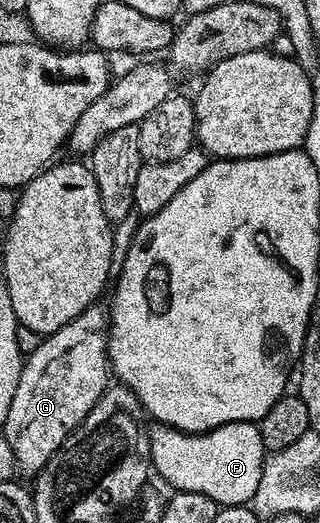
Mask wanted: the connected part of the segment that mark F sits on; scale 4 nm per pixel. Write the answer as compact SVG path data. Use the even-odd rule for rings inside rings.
M230 422L198 434L174 430L164 424L155 424L153 428L149 430L151 468L173 490L202 493L220 507L245 506L251 502L260 484L266 458L256 423Z

